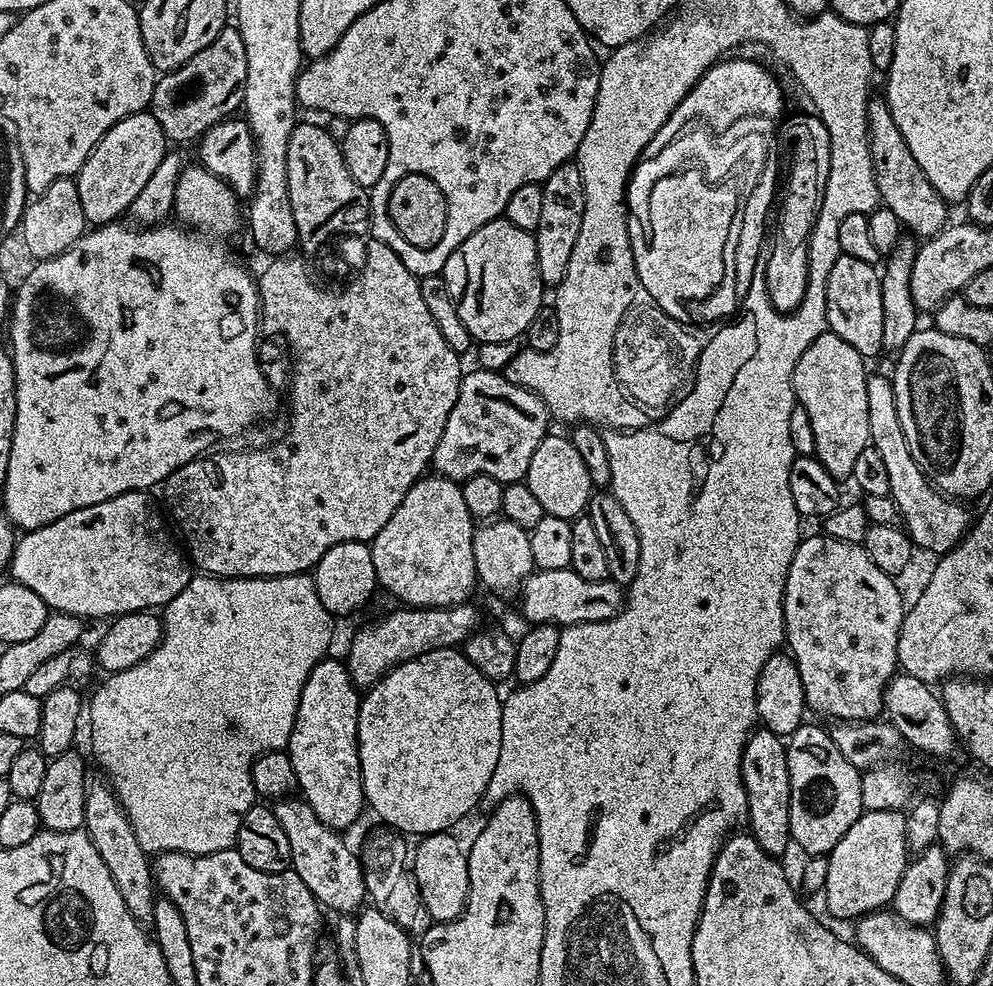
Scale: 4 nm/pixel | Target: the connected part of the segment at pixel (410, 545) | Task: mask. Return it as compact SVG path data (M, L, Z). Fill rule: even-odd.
M425 474L410 486L406 498L390 514L390 522L378 530L370 542L376 583L404 606L413 608L448 608L452 604L463 604L469 599L472 587L477 587L474 566L474 521L466 502L462 498L460 484L439 474Z

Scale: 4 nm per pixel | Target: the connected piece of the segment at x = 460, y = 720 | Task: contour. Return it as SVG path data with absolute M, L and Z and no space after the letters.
M435 648L430 650L426 654L422 654L418 658L413 660L407 660L398 665L397 668L392 669L379 680L376 684L373 684L371 688L367 689L363 693L360 702L360 713L356 721L358 722L358 758L360 759L360 765L362 766L362 786L364 787L364 799L367 807L372 808L381 816L380 820L389 828L393 828L401 834L407 834L409 837L416 836L415 838L423 838L429 836L432 832L447 832L451 829L454 822L458 822L458 818L468 816L470 813L477 811L480 799L485 790L487 790L489 784L492 783L492 776L496 773L496 767L498 766L498 754L502 750L502 696L501 693L496 693L497 685L491 680L487 680L485 676L478 670L478 666L474 666L464 657L463 651L460 648Z

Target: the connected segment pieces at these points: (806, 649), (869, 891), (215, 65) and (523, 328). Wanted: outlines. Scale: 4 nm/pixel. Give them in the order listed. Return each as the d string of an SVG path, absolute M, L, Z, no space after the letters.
M817 534L817 536L805 535L796 548L794 558L790 562L790 570L786 574L786 590L784 591L784 639L787 651L798 666L798 674L802 678L802 690L804 691L804 702L809 709L812 708L820 716L829 716L832 722L859 722L861 720L877 719L884 711L884 691L891 682L893 676L897 675L898 665L898 634L904 621L906 603L900 588L893 577L888 576L878 566L874 566L870 554L859 544L842 542L833 536Z
M865 811L838 838L838 846L828 853L828 869L826 870L826 882L822 889L824 904L828 907L828 912L836 920L855 921L857 918L867 916L870 912L878 912L887 909L891 905L894 894L898 890L898 882L902 882L902 874L910 861L910 851L906 838L907 818L903 811Z
M225 26L210 46L198 50L198 54L180 68L163 73L157 79L150 111L158 118L158 126L162 126L169 142L196 142L210 126L229 119L235 113L232 111L243 105L245 82L246 46L242 46L242 34L234 26Z
M506 218L486 222L458 250L446 258L442 273L450 298L470 330L473 341L508 344L527 333L534 314L545 303L546 285L538 274L538 250L533 233L514 226Z

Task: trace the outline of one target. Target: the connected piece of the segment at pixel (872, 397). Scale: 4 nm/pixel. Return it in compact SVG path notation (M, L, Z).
M869 375L866 382L866 414L870 417L870 444L882 457L886 466L886 478L890 482L888 495L892 497L900 512L900 520L907 536L917 549L943 554L955 548L968 532L970 516L961 501L941 494L932 485L914 462L908 449L902 422L898 422L898 402L894 398L894 386L887 375Z

